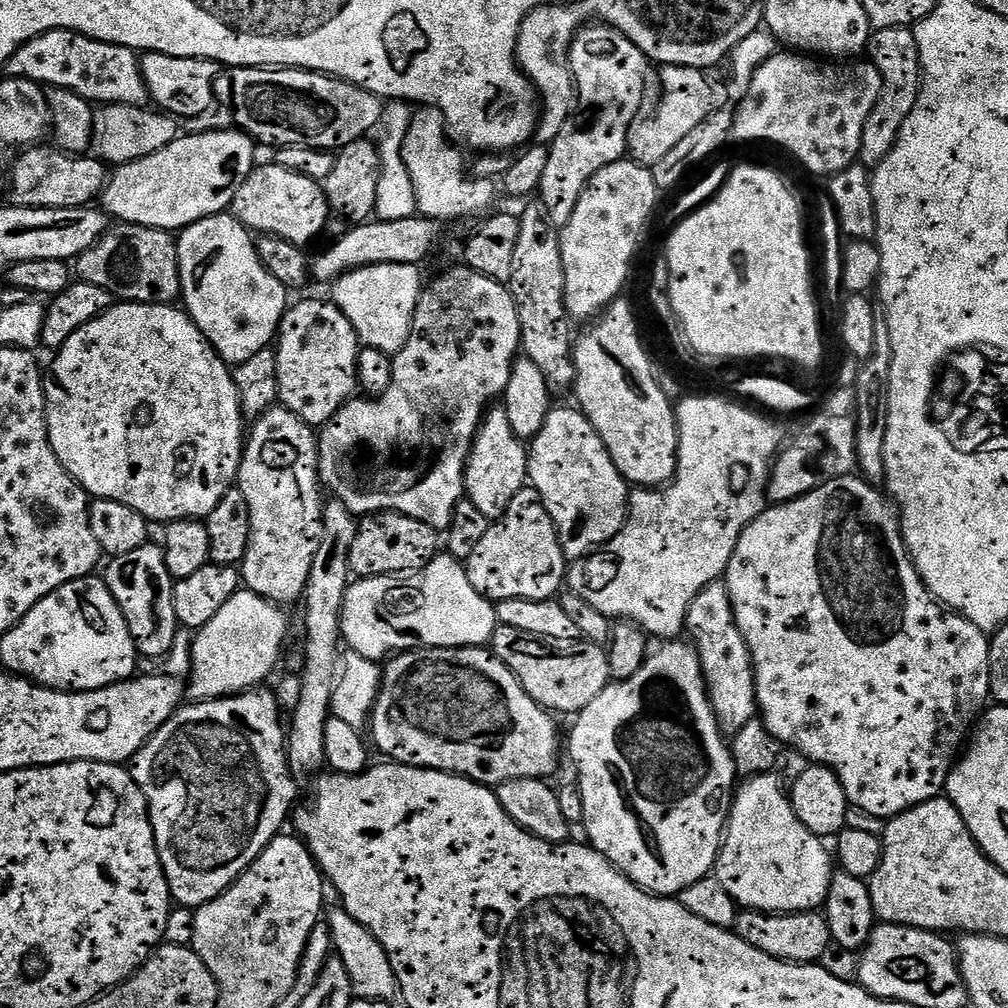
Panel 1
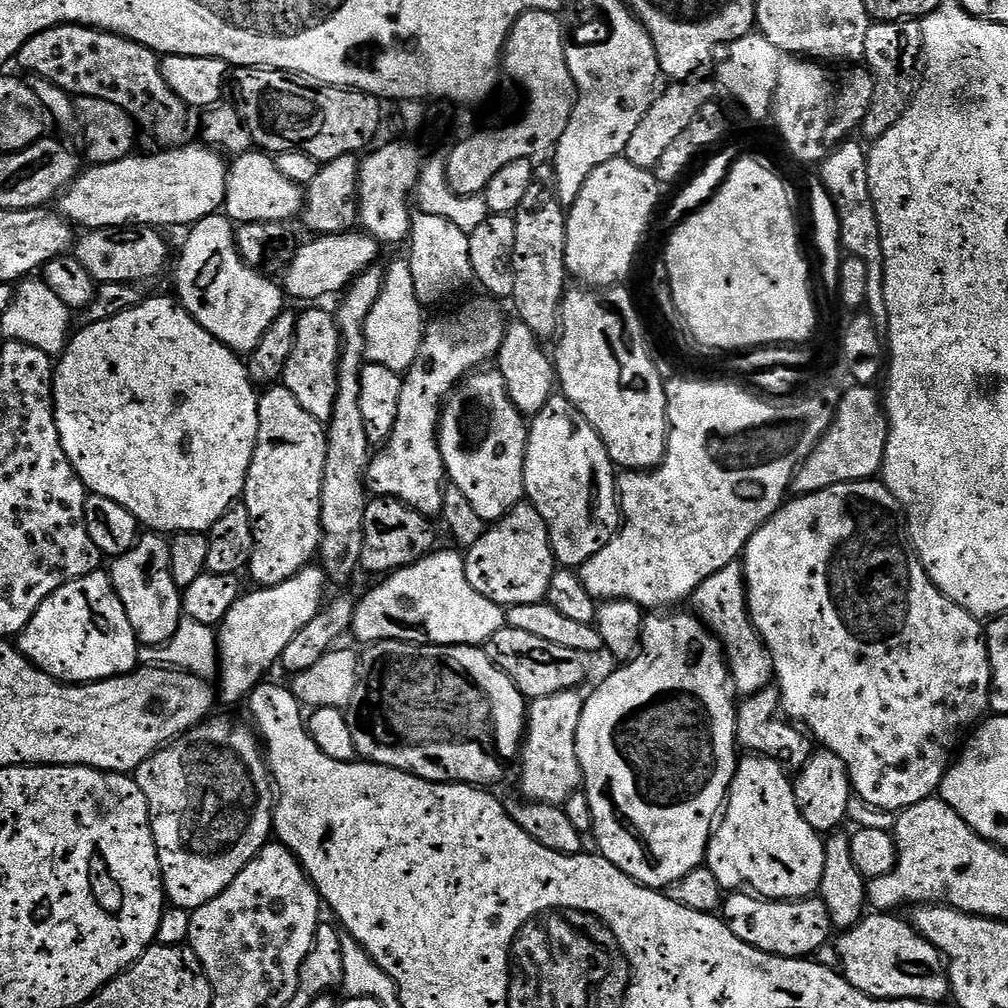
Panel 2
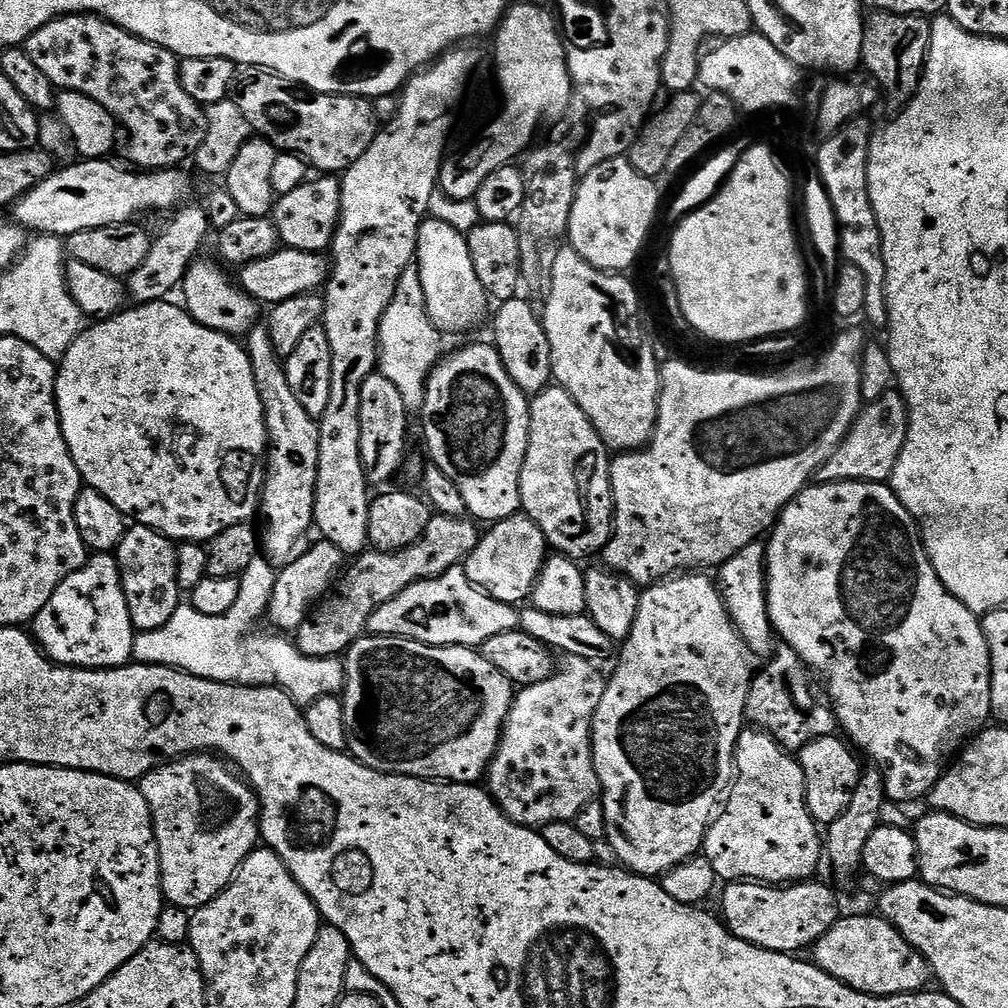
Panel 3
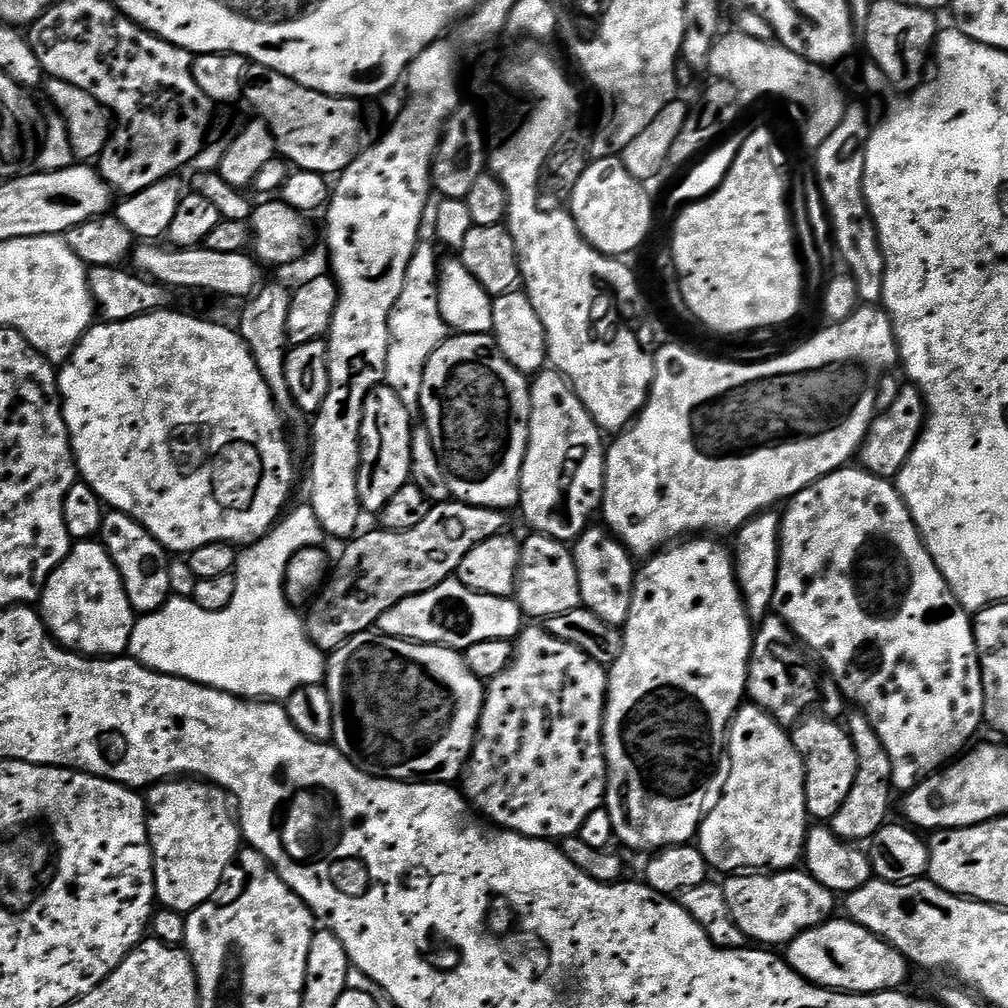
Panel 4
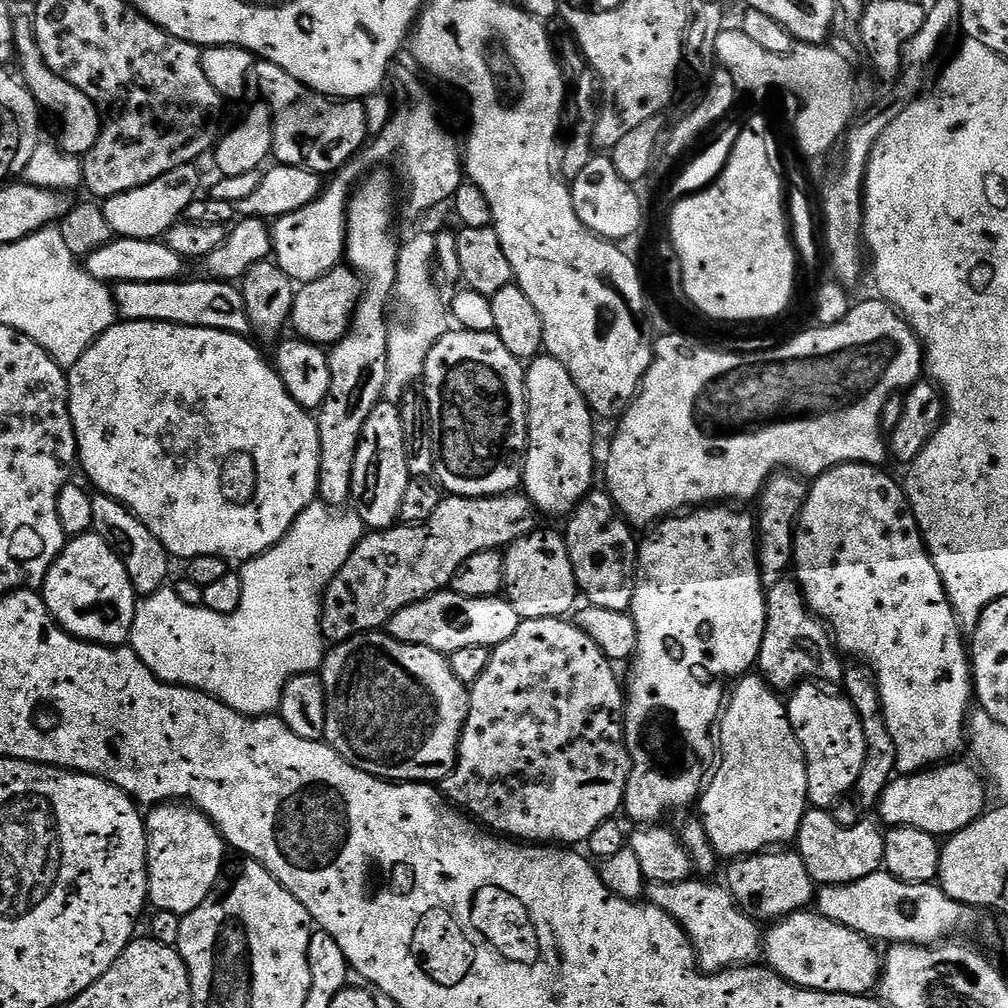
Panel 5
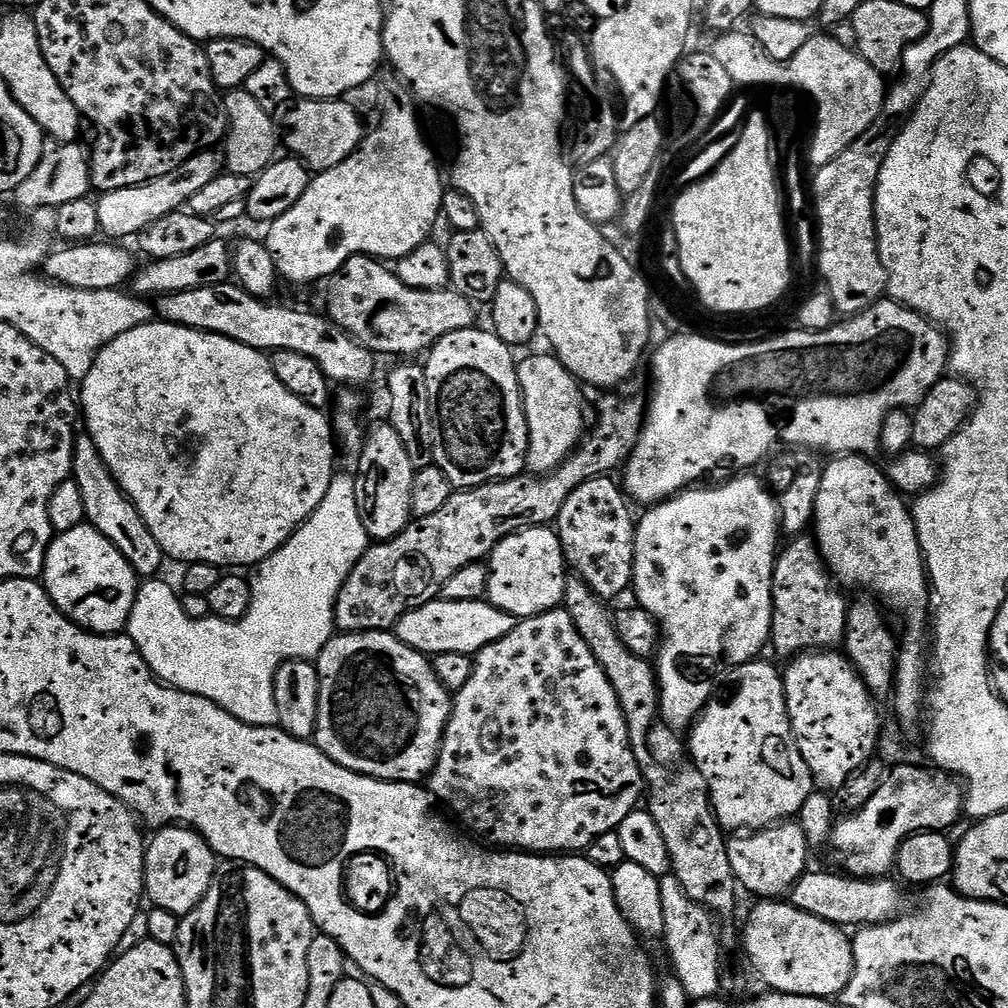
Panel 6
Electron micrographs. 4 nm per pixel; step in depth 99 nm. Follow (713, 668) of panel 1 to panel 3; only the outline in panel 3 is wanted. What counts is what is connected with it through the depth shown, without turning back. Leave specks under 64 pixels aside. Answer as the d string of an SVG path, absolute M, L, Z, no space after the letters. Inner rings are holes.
M753 542L742 546L736 554L730 554L714 572L714 581L719 589L719 596L728 611L732 625L746 642L753 657L771 657L778 637L768 613L768 584L766 581L766 548L763 543Z

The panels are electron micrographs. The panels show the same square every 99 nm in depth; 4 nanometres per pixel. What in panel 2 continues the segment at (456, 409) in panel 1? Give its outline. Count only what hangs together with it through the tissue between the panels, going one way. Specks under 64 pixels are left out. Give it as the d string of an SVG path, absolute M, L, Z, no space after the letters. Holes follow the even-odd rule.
M492 298L472 300L441 320L427 321L418 358L402 376L402 398L398 398L398 418L388 441L371 457L366 471L366 487L373 497L389 496L409 504L424 516L440 516L446 473L438 429L442 405L465 376L495 361L502 346L506 319Z

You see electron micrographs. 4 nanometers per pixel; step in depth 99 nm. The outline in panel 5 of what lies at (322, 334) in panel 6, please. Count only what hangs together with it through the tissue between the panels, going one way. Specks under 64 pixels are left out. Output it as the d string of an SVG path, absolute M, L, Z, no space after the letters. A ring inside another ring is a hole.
M163 280L162 282L122 282L115 285L116 311L125 321L157 320L191 328L213 328L244 336L252 323L246 302L235 283L223 280Z

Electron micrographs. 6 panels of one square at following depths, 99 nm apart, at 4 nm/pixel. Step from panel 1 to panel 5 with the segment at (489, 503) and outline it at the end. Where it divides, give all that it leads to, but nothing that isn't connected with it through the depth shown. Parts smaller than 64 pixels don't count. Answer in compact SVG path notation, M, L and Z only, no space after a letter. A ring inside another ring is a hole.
M449 330L449 332L437 342L434 346L434 350L430 350L430 354L424 363L424 375L422 377L422 385L424 384L424 388L422 387L422 395L428 410L428 423L432 429L432 440L436 443L436 470L434 476L445 493L453 496L502 496L505 492L515 492L521 487L524 478L524 455L528 453L528 400L524 396L525 371L525 365L521 363L521 361L516 360L514 354L510 354L510 350L506 350L506 346L502 346L502 342L496 337L495 331L474 333L463 330Z

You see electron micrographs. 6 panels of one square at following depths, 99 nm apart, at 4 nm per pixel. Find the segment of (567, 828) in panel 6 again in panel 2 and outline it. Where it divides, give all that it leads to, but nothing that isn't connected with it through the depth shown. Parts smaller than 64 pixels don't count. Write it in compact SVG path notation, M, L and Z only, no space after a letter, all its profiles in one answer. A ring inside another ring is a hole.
M571 688L527 705L524 743L518 757L520 792L525 801L562 806L575 792L581 791L584 775L578 762L578 722L582 722L585 699L583 691Z

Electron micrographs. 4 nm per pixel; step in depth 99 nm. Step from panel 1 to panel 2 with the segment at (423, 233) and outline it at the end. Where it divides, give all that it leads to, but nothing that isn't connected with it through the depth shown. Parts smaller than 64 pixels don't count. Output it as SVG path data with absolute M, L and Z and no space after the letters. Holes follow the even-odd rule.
M362 230L342 232L339 236L321 236L312 238L309 244L301 243L294 258L282 273L282 288L289 297L304 302L320 302L323 296L343 293L356 277L376 262L382 252L381 245Z

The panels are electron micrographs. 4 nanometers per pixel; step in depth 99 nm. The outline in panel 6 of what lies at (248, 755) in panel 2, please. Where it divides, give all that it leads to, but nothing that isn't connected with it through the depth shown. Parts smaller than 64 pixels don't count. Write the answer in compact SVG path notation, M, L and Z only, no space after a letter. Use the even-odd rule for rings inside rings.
M169 826L167 828L161 828L155 833L156 836L153 840L149 839L146 844L146 851L144 853L144 891L147 899L152 899L151 902L155 907L161 908L162 910L170 910L175 916L185 917L189 912L193 910L204 901L204 895L208 893L209 888L212 887L214 881L217 879L218 871L216 872L216 863L218 863L218 857L215 852L212 851L212 847L202 839L200 833L187 827L187 826Z

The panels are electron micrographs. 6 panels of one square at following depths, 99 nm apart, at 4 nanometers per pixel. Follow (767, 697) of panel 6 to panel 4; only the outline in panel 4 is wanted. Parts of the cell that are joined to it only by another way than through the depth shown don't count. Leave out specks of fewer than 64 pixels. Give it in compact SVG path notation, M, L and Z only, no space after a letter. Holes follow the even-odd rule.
M748 702L745 703L740 711L732 718L732 727L728 729L726 751L728 754L728 777L726 778L726 786L722 790L722 798L718 798L718 806L714 806L714 810L710 810L710 814L704 816L698 833L698 847L700 853L706 858L709 869L716 871L717 868L718 871L724 872L723 874L740 874L745 870L771 870L774 872L783 872L785 870L795 869L804 858L804 843L808 837L810 817L808 814L808 807L806 806L804 760L798 754L798 750L795 746L792 745L791 735L786 731L785 725L779 724L770 713L763 712L758 705Z

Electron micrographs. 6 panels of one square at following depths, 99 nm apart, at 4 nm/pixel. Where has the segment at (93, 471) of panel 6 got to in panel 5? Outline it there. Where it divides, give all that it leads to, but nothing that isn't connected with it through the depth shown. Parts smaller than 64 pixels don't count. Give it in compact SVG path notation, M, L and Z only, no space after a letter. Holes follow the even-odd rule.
M96 494L92 498L92 506L92 532L102 537L120 555L120 561L126 566L126 574L130 574L130 582L137 597L153 596L157 590L165 587L169 583L170 557L162 542L158 542L158 538L154 538L154 534L150 534L150 530L146 530L146 526L122 502L103 494Z

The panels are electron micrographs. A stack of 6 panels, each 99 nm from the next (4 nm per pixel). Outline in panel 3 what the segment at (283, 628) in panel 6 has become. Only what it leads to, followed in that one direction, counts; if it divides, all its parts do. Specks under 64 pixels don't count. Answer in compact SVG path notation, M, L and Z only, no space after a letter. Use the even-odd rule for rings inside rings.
M252 560L238 577L238 602L230 606L226 615L207 616L198 614L198 610L190 606L181 606L174 610L174 618L170 618L170 622L158 626L158 630L141 632L133 639L132 660L138 664L178 668L181 672L223 684L280 688L301 706L313 704L318 698L343 693L343 659L310 658L299 652L287 635L256 629L256 623L265 619L277 573L267 560Z

